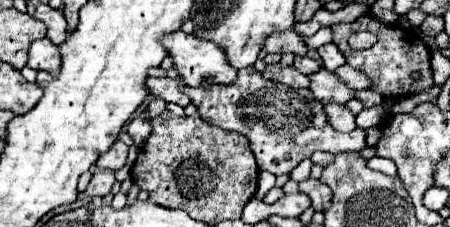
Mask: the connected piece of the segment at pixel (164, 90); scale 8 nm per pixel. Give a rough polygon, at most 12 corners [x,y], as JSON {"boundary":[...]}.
{"boundary":[[180,77],[146,79],[152,97],[186,107],[190,99],[178,89]]}

